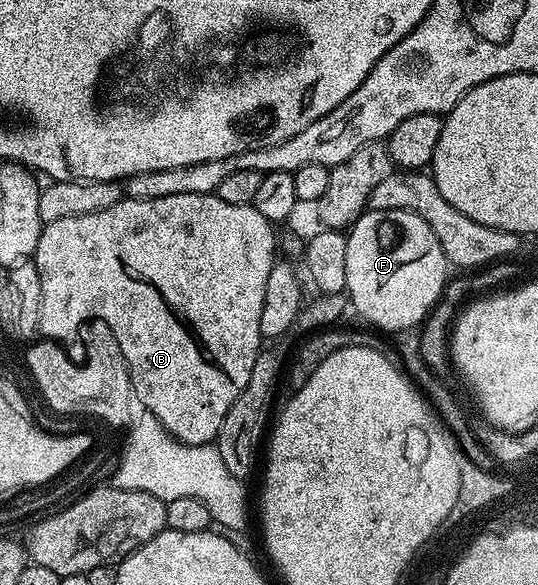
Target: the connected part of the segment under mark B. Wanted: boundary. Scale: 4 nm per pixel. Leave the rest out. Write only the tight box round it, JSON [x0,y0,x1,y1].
[33,193,277,446]

